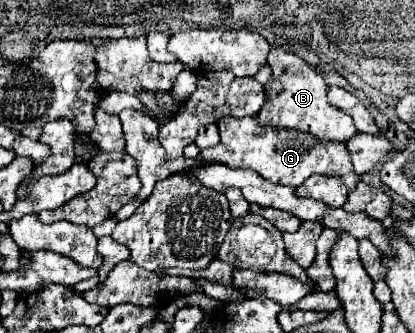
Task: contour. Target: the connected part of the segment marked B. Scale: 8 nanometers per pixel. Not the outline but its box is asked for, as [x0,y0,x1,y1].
[258,49,358,141]

